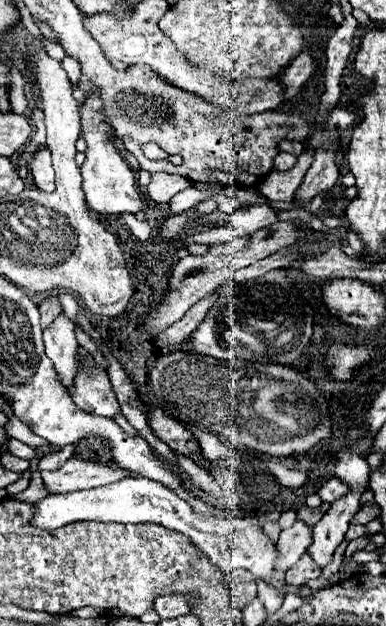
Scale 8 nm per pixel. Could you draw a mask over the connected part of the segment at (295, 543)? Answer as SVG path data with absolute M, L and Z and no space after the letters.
M297 520L293 526L285 528L279 536L277 548L281 552L281 558L275 564L275 574L271 578L265 578L265 582L273 586L285 586L285 572L301 558L301 554L311 546L311 526L303 520Z

